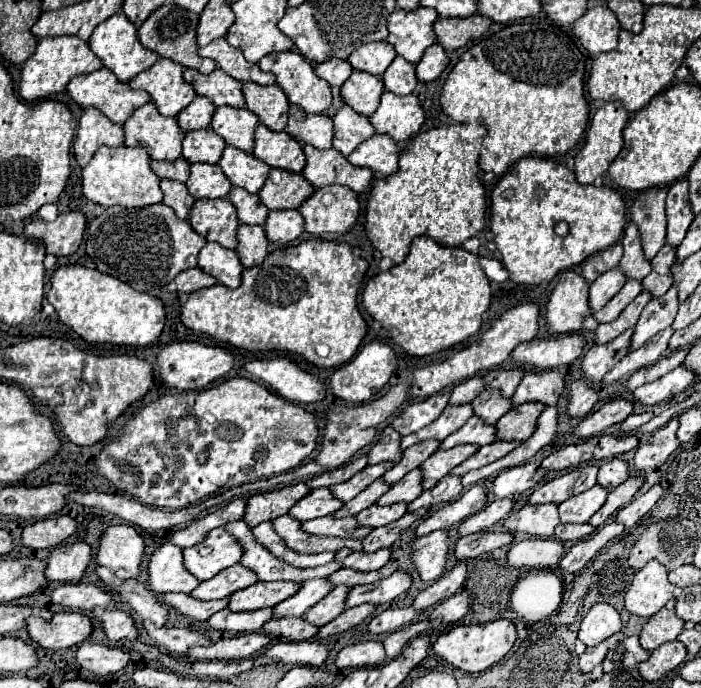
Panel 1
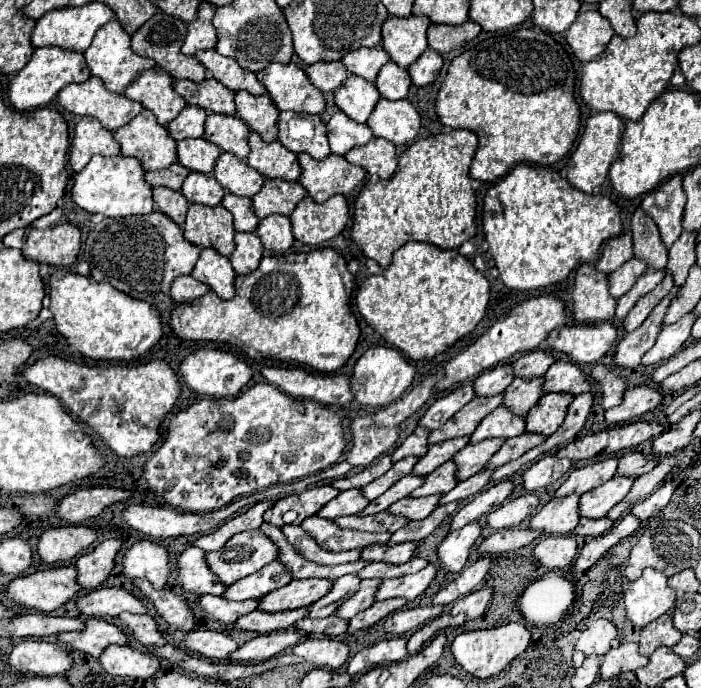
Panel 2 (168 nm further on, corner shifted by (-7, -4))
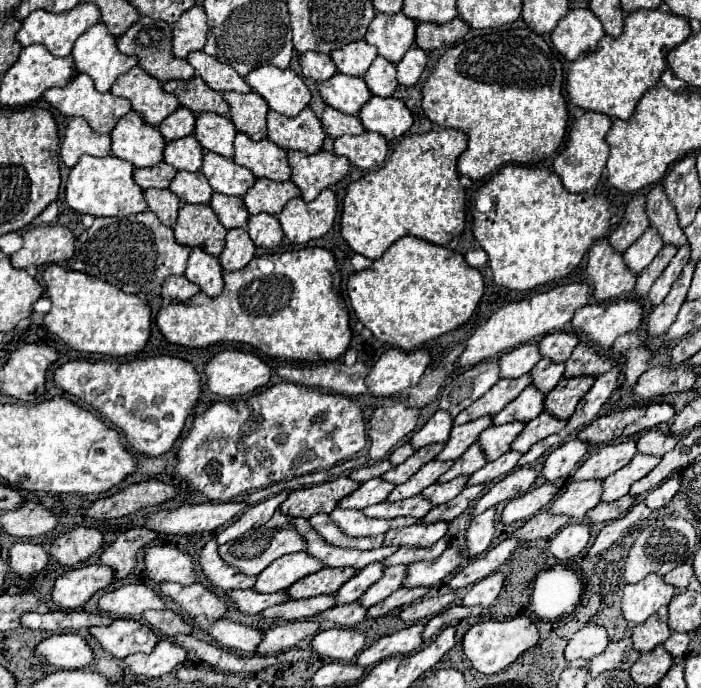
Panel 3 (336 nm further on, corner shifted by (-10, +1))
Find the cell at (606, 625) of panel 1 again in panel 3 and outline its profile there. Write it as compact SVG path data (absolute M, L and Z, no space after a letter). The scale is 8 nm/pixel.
M588 623L586 627L582 627L580 631L574 633L574 637L568 641L566 647L566 659L592 659L594 655L602 653L608 645L608 633L606 627L596 625L596 623Z

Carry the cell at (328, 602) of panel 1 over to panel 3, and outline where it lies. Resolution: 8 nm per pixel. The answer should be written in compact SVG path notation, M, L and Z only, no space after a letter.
M406 565L388 567L384 571L384 575L372 587L368 587L368 591L358 599L358 603L364 603L364 607L372 607L372 605L384 601L390 593L394 593L396 589L402 587L404 571L406 571Z

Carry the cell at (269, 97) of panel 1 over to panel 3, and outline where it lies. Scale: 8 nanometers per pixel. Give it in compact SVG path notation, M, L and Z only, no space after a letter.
M228 91L224 93L224 99L230 105L230 119L238 131L250 135L250 139L254 141L266 137L266 115L270 109L268 103L260 99L260 95Z

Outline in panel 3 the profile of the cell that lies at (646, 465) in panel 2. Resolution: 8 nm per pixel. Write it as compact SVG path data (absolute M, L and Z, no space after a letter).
M650 429L646 431L638 441L636 441L636 449L638 453L642 455L652 455L652 457L662 457L666 455L668 451L672 451L672 447L676 445L678 437L672 437L672 435L664 435L656 429Z

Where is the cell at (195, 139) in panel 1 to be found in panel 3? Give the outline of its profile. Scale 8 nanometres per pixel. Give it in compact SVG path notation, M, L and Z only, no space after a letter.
M194 135L184 139L168 141L168 147L164 149L164 161L176 169L186 171L200 171L200 163L204 157L204 149L196 141Z

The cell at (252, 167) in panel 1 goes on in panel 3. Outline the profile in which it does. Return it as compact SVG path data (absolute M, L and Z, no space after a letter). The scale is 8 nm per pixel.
M204 153L204 163L202 163L202 173L210 181L212 189L224 195L238 195L242 197L256 177L248 167L240 167L238 163L232 163L232 159L216 155L216 153Z

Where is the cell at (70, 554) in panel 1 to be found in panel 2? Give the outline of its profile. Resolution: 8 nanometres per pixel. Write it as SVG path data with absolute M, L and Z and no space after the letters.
M105 540L95 550L79 558L77 562L79 584L85 590L93 590L101 586L111 576L115 566L115 556L121 550L121 546L123 546L121 540Z

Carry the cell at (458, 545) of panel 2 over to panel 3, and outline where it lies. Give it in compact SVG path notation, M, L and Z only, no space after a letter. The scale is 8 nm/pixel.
M486 509L482 515L476 515L470 521L470 527L466 531L468 557L478 557L488 549L494 537L494 519L496 519L496 509Z

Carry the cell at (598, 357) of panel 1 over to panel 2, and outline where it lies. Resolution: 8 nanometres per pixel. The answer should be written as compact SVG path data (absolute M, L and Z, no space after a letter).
M673 286L671 292L653 308L653 312L647 316L647 320L635 330L629 332L617 346L613 364L619 368L637 368L641 364L641 356L655 344L663 318L667 314L667 308L671 304L671 300L677 296L679 286Z

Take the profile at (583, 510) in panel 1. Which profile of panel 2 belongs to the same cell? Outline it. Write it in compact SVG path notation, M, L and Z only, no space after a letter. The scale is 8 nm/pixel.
M613 476L599 488L585 492L581 496L581 516L585 518L603 518L607 512L623 500L623 496L631 490L635 476Z

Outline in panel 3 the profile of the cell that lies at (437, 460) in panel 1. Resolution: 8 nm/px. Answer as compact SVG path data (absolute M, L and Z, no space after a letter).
M514 421L514 423L500 425L500 427L492 425L492 427L488 427L486 431L482 431L476 443L478 443L480 449L484 451L486 461L494 461L494 459L498 459L502 453L506 453L506 451L510 449L510 443L516 439L516 435L518 435L522 429L524 429L524 423Z

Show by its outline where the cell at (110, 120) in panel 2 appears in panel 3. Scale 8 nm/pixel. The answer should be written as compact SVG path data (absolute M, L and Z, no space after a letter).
M76 75L76 77L72 79L72 83L68 83L66 87L54 87L54 89L46 91L46 93L44 93L44 99L46 99L52 107L56 107L62 115L84 117L84 119L90 123L90 127L92 127L94 131L98 131L98 133L110 133L112 127L116 127L116 123L118 123L128 111L132 111L132 105L130 105L126 99L116 97L116 95L112 95L112 93L100 93L100 91L96 91L96 87L94 87L94 83L92 83L92 79L90 79L88 75Z

